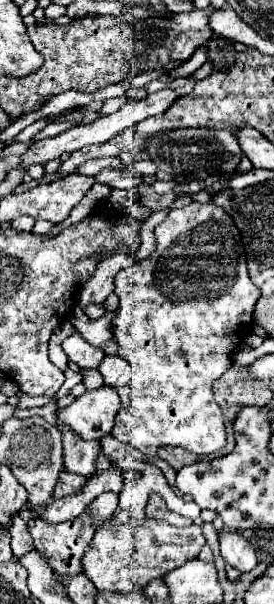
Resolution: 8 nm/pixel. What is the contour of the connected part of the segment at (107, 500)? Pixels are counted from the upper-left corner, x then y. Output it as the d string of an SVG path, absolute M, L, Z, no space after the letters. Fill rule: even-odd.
M106 492L106 494L100 494L98 498L94 498L94 502L74 520L74 522L62 522L58 526L50 526L48 522L42 522L42 518L36 518L36 520L30 520L28 522L28 530L34 538L34 546L38 552L46 554L50 566L54 570L58 570L58 574L66 574L66 576L74 576L74 574L80 574L84 568L82 568L82 558L96 534L96 530L114 518L118 510L118 494L114 492Z

